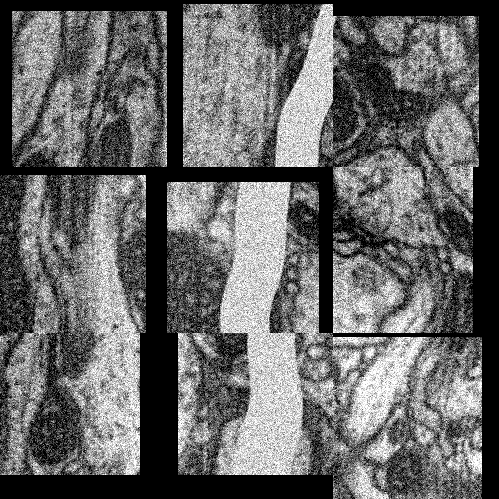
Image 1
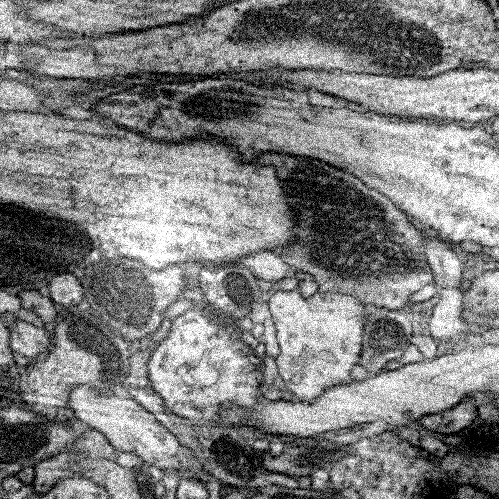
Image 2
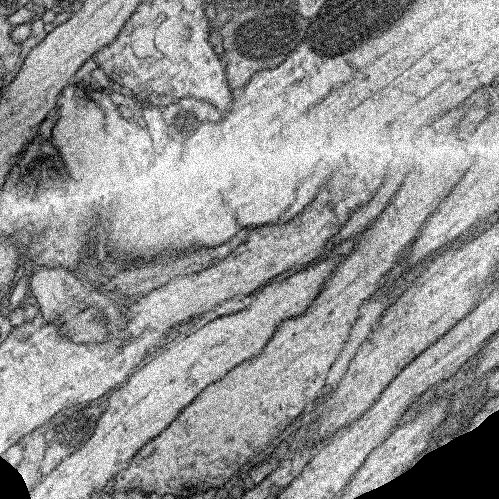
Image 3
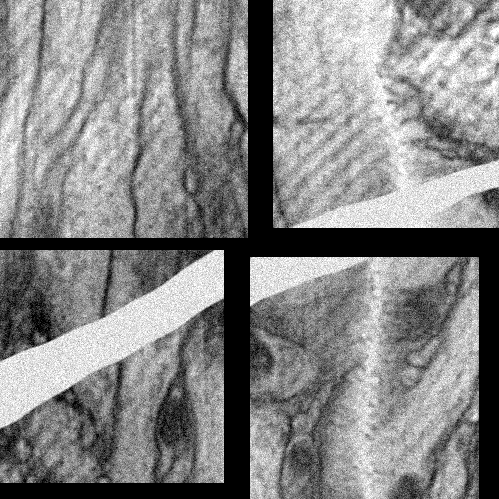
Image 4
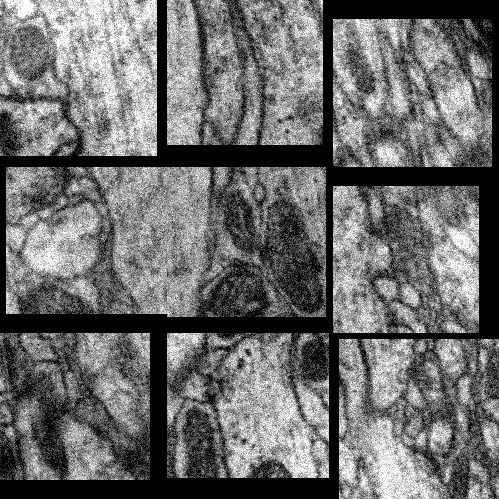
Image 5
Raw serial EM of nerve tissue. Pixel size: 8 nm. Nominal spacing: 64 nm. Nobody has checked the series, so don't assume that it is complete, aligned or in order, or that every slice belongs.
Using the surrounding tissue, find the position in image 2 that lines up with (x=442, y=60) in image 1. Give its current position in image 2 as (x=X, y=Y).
(x=57, y=400)

